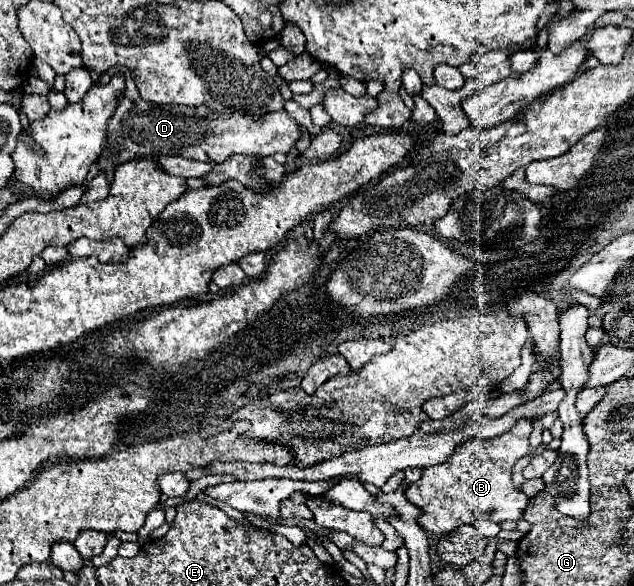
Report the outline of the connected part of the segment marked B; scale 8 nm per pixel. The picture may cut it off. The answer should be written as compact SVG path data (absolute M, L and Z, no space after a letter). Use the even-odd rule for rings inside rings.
M518 420L510 432L494 440L468 440L460 444L444 464L424 468L420 480L410 484L404 492L406 498L422 510L420 526L426 532L442 536L476 520L492 520L498 524L504 520L520 520L528 498L512 486L510 472L516 460L528 454L530 432L532 424L528 420Z

